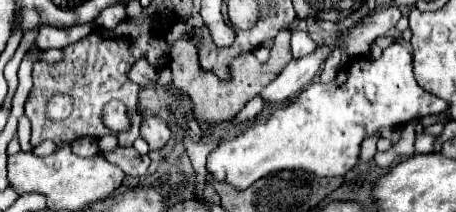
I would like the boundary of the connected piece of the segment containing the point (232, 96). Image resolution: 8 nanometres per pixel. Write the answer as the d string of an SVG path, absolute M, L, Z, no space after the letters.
M282 29L276 39L274 39L274 47L270 51L270 57L266 63L260 63L256 57L252 59L250 53L244 53L242 57L236 57L236 65L232 65L234 71L234 79L230 81L220 81L214 73L204 71L198 63L198 53L196 47L192 47L190 43L176 43L176 47L172 47L170 51L170 69L172 69L172 85L186 91L190 95L190 99L194 101L194 113L200 119L200 125L204 129L214 129L220 123L234 119L238 111L256 95L260 94L262 89L274 80L293 59L290 49L290 29Z

